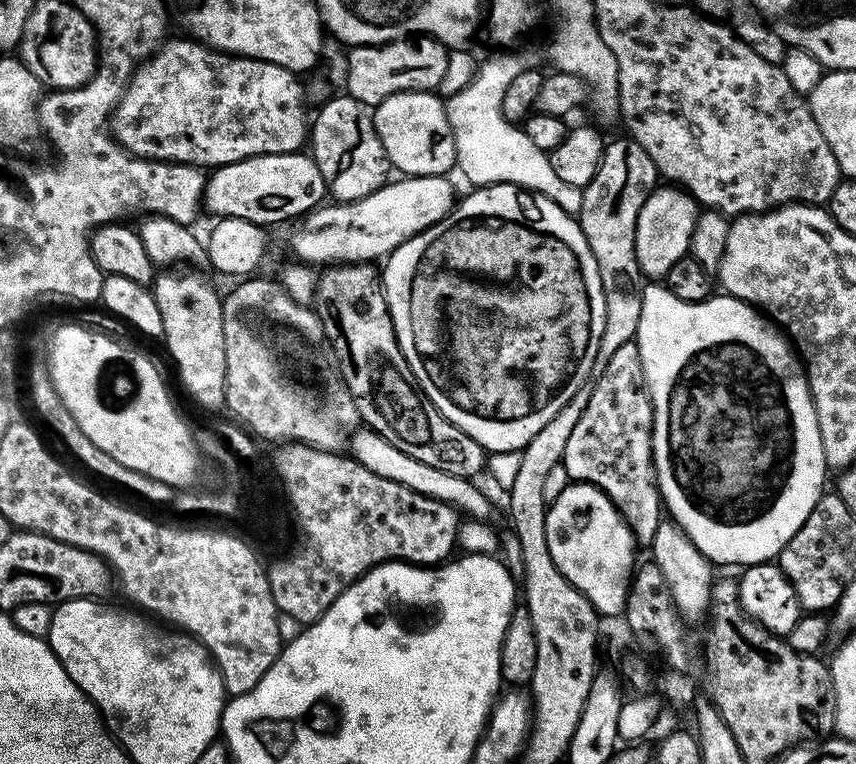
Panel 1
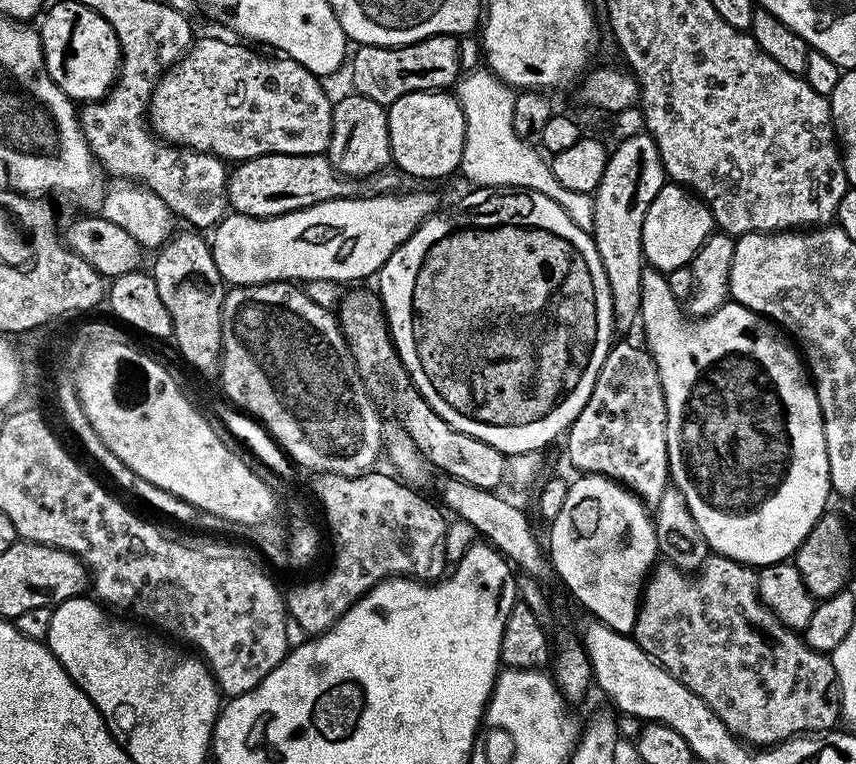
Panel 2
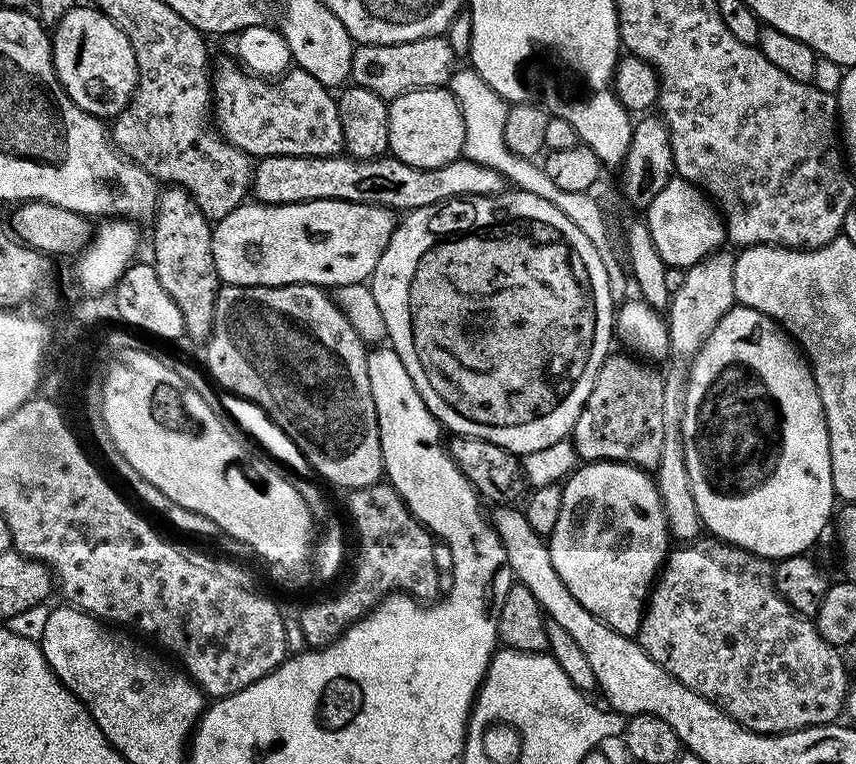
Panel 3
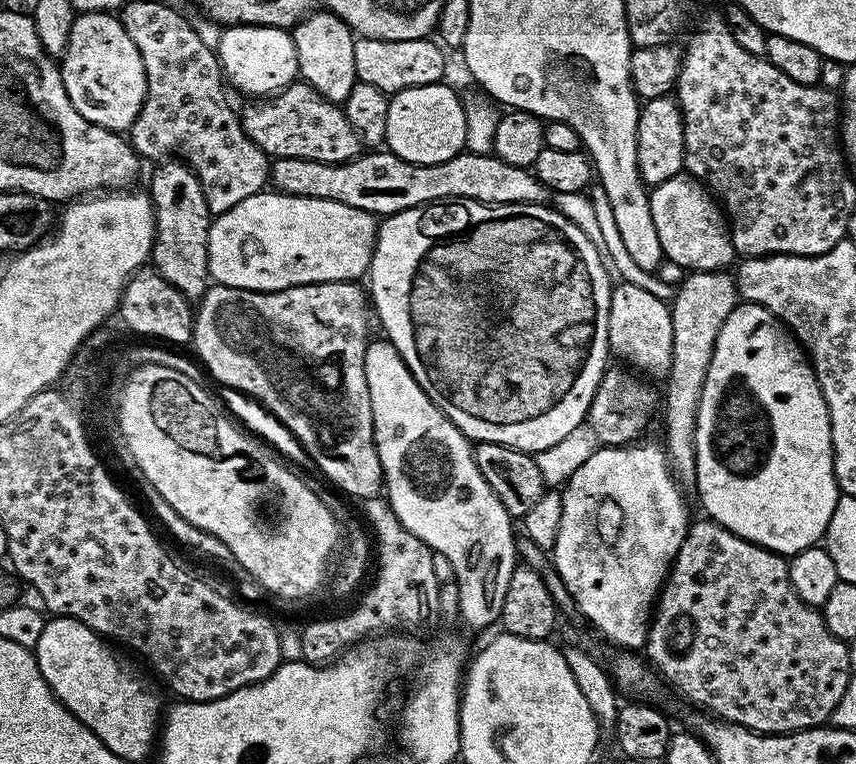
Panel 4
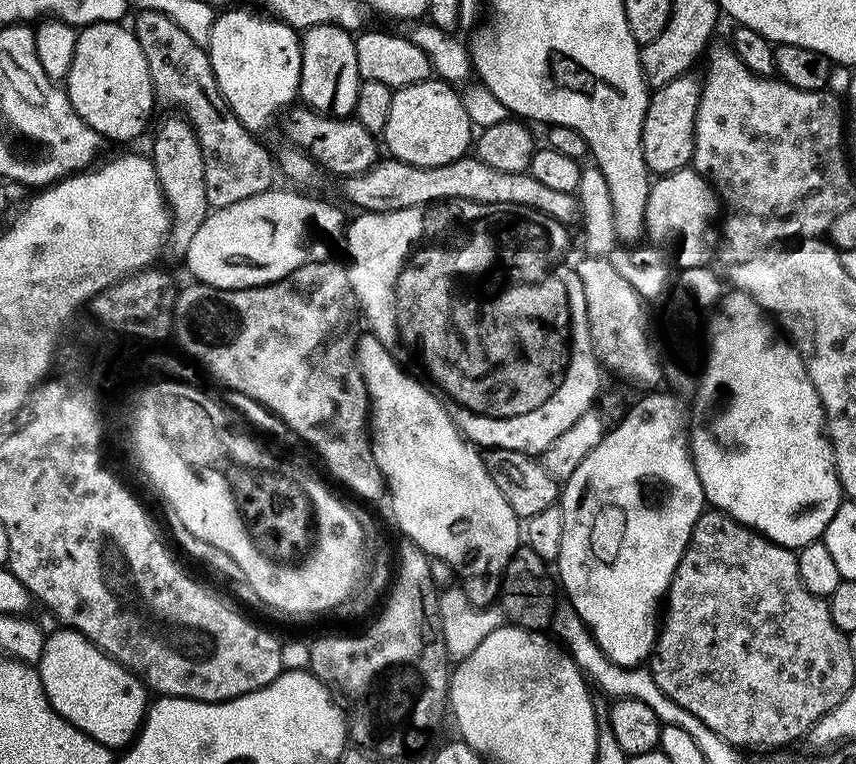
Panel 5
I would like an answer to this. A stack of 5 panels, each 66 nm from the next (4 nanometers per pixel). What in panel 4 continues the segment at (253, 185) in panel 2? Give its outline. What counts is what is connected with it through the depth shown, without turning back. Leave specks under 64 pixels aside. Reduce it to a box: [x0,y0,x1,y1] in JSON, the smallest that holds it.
[270,150,550,218]

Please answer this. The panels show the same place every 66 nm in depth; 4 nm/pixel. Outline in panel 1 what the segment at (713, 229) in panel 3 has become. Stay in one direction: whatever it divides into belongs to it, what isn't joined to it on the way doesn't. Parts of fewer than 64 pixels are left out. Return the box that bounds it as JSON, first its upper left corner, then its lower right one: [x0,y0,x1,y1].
[636,186,698,278]

